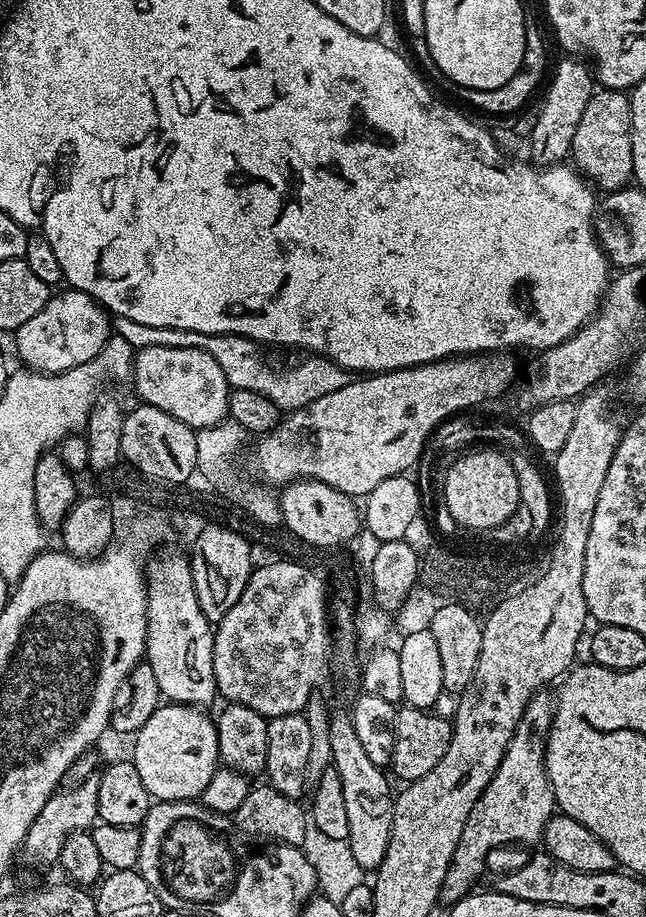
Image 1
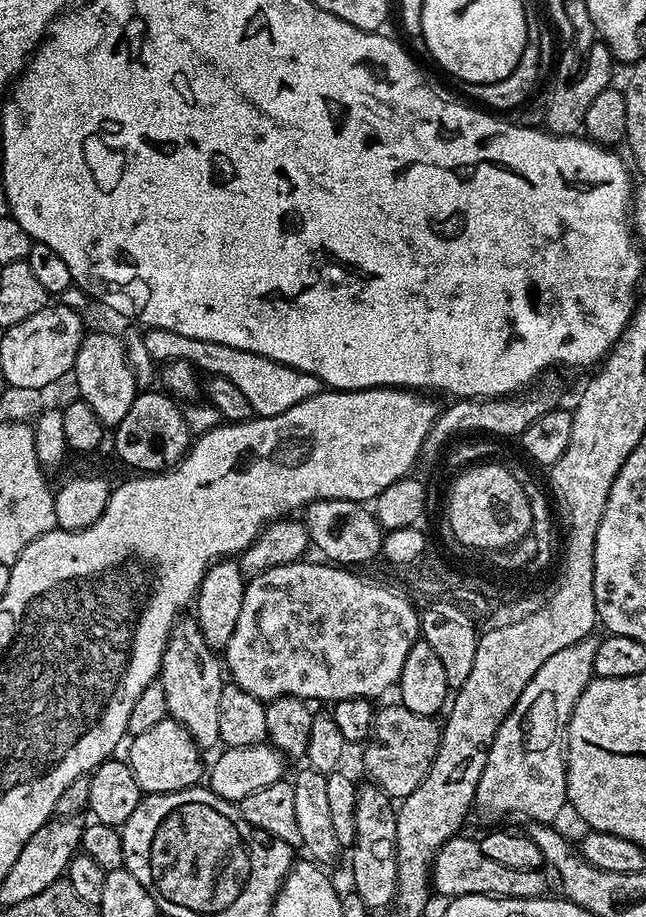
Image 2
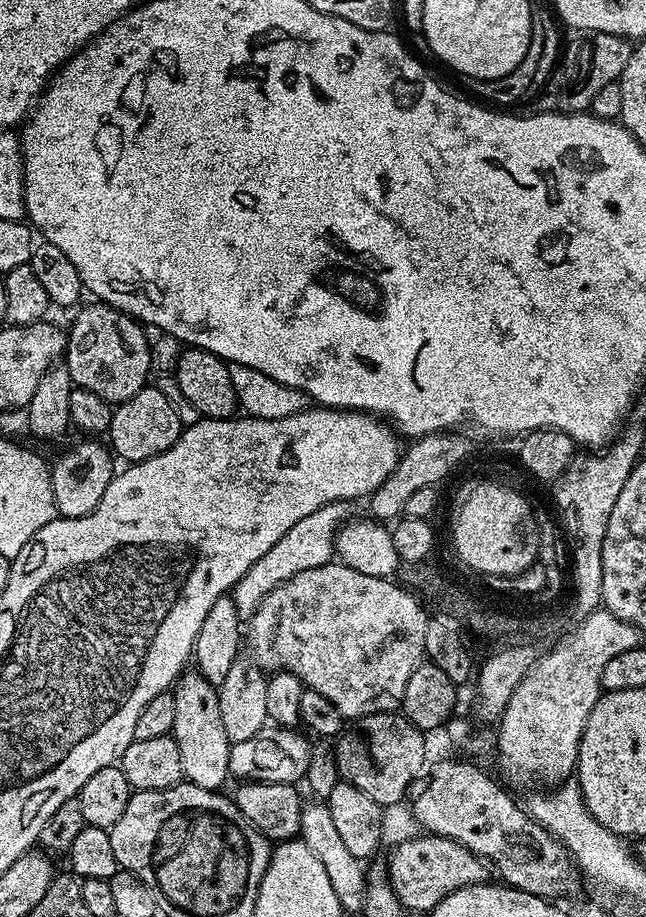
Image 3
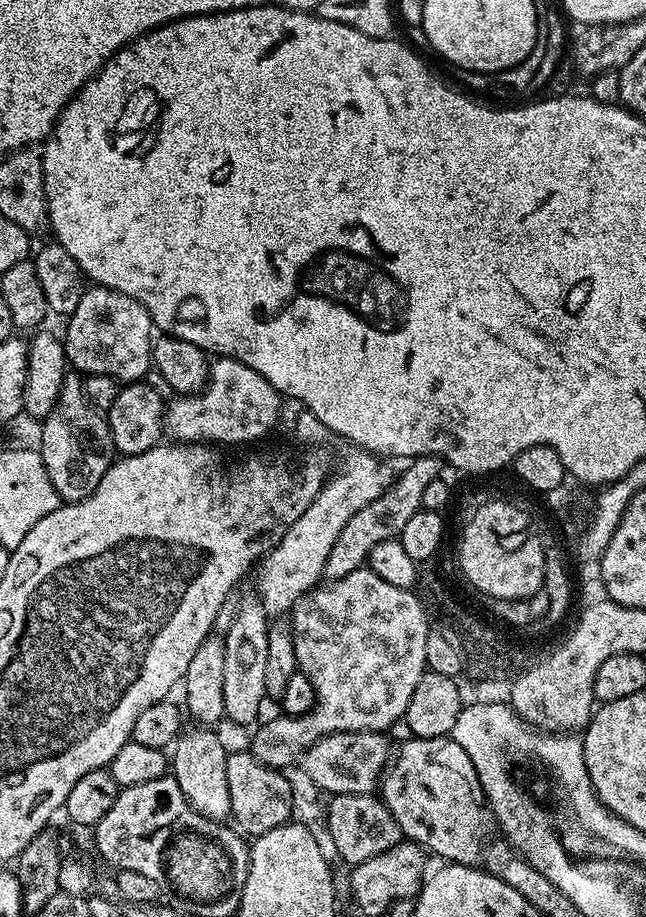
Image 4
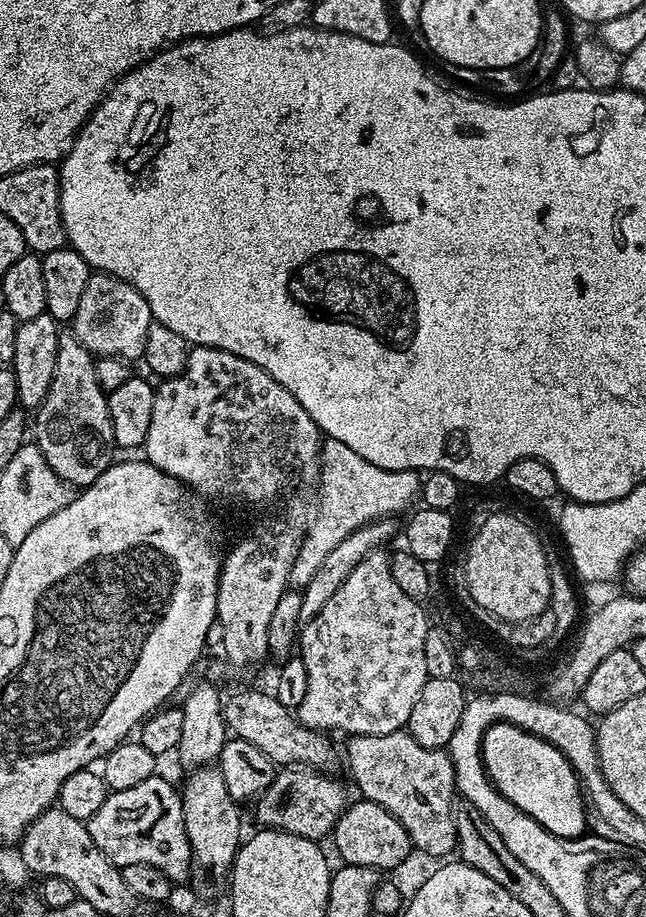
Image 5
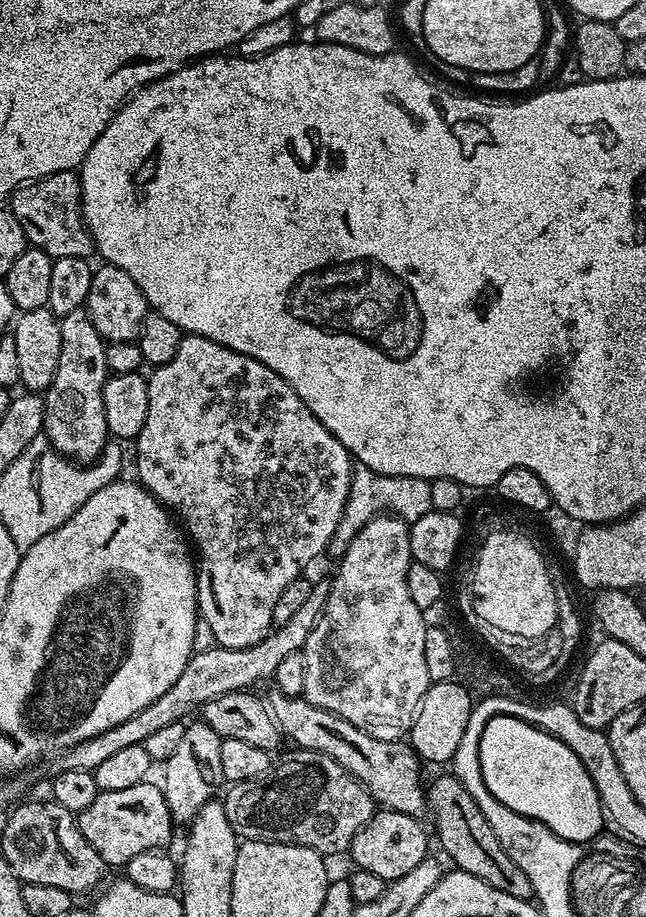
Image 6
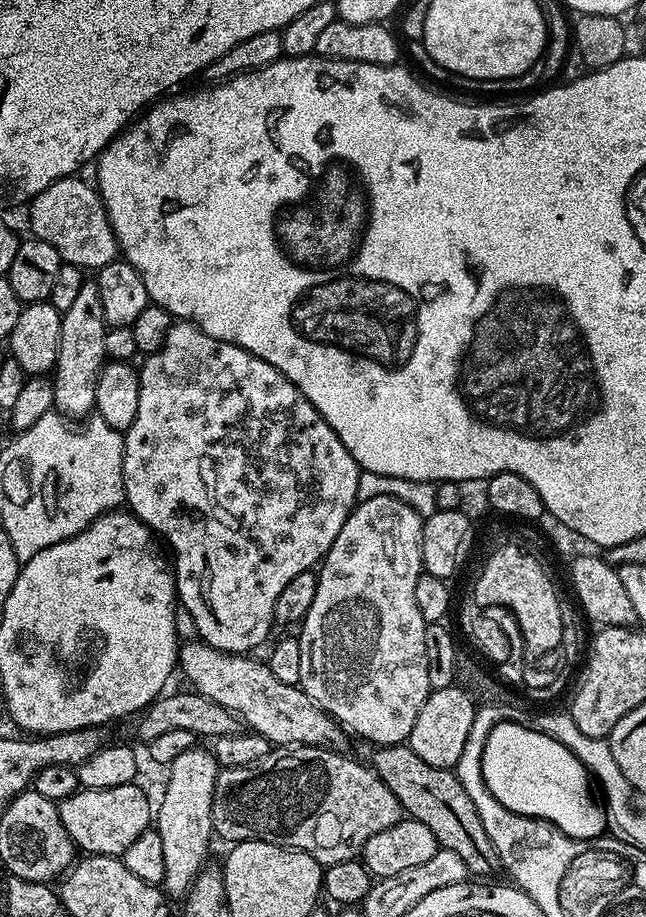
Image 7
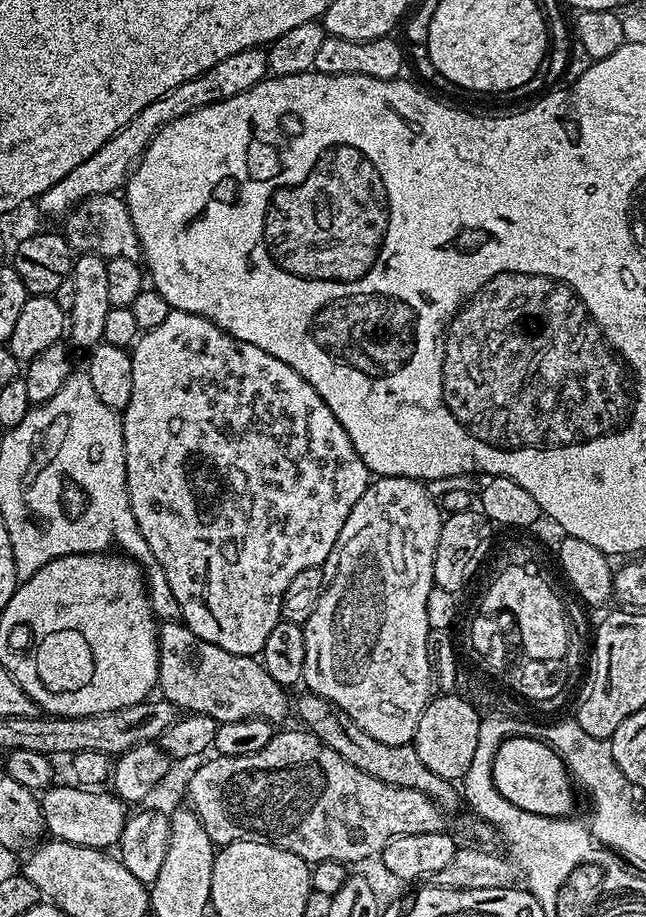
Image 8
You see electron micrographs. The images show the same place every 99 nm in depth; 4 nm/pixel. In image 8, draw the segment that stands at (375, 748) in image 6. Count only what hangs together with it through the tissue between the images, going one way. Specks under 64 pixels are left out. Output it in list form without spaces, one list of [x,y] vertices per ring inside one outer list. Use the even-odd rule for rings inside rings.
[[[164,622],[158,628],[158,674],[160,679],[158,681],[158,692],[163,699],[169,700],[170,703],[175,704],[177,709],[183,710],[185,713],[191,714],[193,712],[201,712],[203,716],[214,718],[217,724],[225,724],[226,722],[238,722],[246,718],[262,718],[263,720],[270,720],[279,722],[287,712],[290,712],[290,696],[286,693],[285,685],[274,682],[274,678],[270,678],[270,674],[264,669],[263,663],[254,656],[239,656],[238,654],[230,654],[230,650],[222,650],[222,646],[214,646],[214,642],[206,642],[202,638],[198,638],[198,634],[194,634],[182,622]]]

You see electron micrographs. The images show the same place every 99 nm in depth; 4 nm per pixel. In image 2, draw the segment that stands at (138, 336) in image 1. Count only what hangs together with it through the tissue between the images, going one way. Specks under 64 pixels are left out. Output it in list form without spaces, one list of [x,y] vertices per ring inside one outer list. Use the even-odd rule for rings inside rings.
[[[147,329],[142,340],[145,352],[154,360],[166,364],[171,361],[187,361],[195,369],[208,372],[207,375],[218,375],[233,382],[241,391],[242,396],[250,403],[256,416],[273,417],[285,413],[291,406],[312,398],[314,394],[323,391],[324,385],[312,374],[294,370],[285,364],[274,362],[264,355],[251,354],[236,347],[224,346],[221,343],[186,338],[182,334],[164,329]]]

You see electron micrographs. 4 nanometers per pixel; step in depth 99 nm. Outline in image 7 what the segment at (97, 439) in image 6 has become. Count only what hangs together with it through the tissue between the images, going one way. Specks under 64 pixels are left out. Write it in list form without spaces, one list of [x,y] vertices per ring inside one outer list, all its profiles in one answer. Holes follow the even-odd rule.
[[[85,282],[82,290],[78,290],[70,310],[61,315],[60,321],[62,334],[54,369],[54,408],[62,416],[84,418],[95,409],[94,390],[98,386],[98,374],[106,363],[106,325],[102,314],[100,287],[94,282]]]

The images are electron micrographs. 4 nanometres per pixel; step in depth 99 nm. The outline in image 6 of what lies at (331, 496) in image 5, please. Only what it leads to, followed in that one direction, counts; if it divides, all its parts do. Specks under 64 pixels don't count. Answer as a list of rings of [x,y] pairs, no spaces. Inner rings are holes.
[[[358,464],[353,467],[350,494],[347,495],[346,506],[343,508],[342,518],[331,536],[327,555],[333,558],[344,556],[350,542],[357,536],[362,526],[373,517],[383,514],[399,516],[405,523],[411,524],[418,518],[432,511],[430,486],[431,481],[414,478],[413,475],[382,475],[370,470],[369,467]]]

